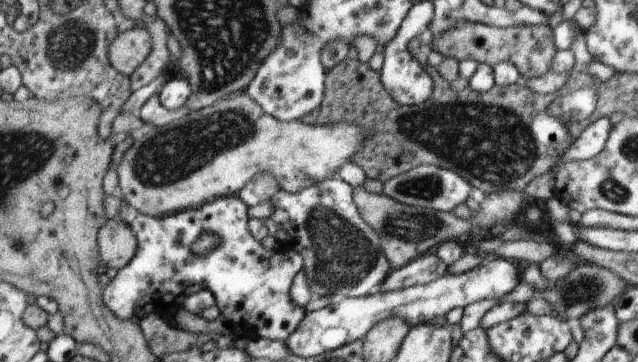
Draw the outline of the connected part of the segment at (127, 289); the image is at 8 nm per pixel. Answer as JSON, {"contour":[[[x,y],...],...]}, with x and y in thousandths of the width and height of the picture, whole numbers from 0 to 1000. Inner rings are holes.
{"contour":[[[371,539],[339,547],[310,575],[296,575],[274,588],[238,599],[216,588],[202,619],[213,657],[215,685],[210,713],[191,743],[183,746],[161,801],[163,834],[188,884],[218,887],[238,865],[248,865],[265,881],[276,856],[287,848],[288,829],[298,812],[326,801],[345,856],[345,878],[357,892],[373,923],[389,939],[415,934],[447,942],[483,867],[480,851],[462,843],[455,823],[455,796],[461,762],[475,740],[475,713],[467,688],[453,702],[434,685],[420,691],[404,669],[389,635],[389,575]],[[320,641],[332,641],[345,657],[345,674],[326,702],[304,702],[301,674]]]}

